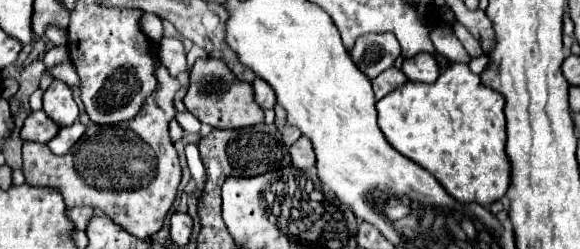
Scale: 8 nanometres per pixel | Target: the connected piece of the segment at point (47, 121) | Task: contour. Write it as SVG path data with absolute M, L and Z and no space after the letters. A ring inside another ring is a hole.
M32 111L20 131L20 137L22 141L48 143L56 133L58 133L58 125L44 111Z

